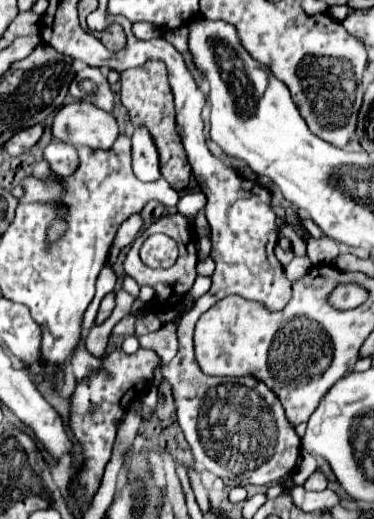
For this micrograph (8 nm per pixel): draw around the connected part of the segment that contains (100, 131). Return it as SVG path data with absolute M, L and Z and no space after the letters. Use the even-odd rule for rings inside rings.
M82 100L82 102L72 102L72 104L60 108L60 112L56 114L56 118L52 122L52 136L58 140L64 140L76 148L88 146L88 148L110 150L118 138L118 124L112 114L106 114L98 106Z

